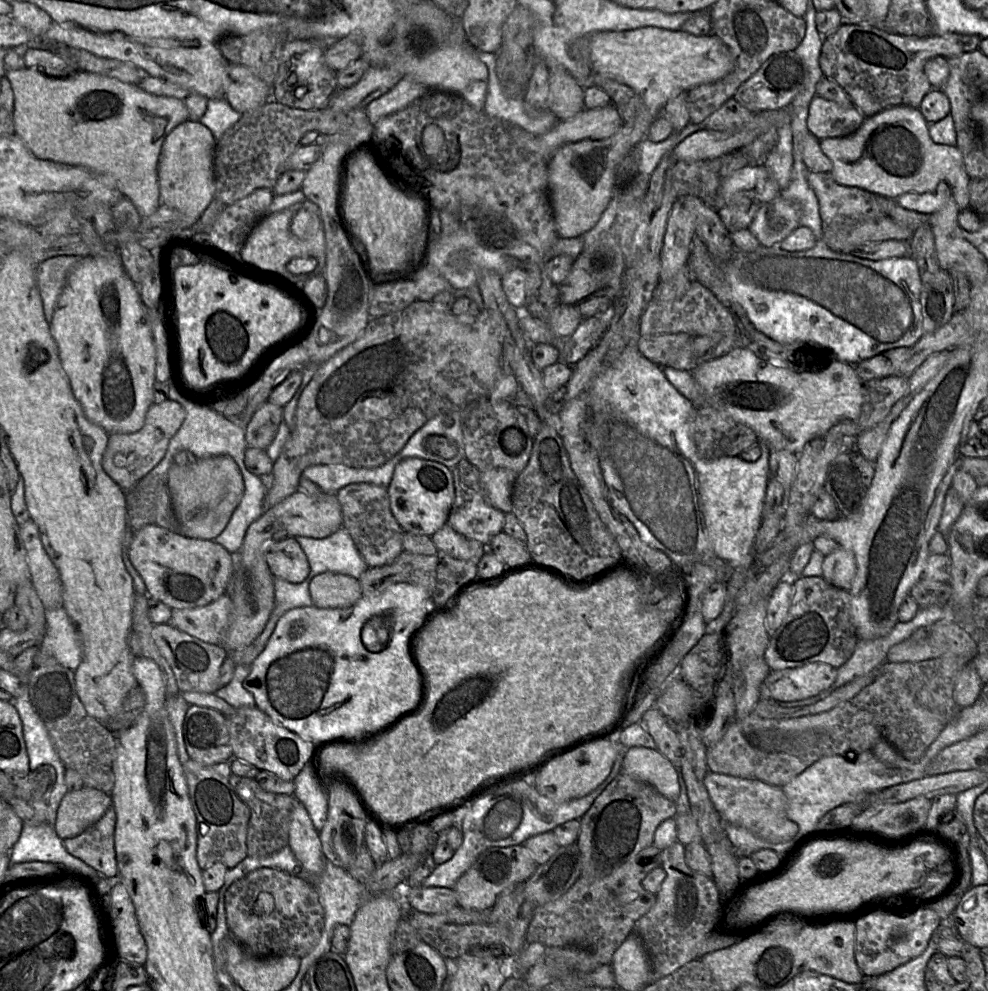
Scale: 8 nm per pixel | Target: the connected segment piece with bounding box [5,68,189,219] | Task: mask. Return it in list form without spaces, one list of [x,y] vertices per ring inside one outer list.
[[[23,68],[6,71],[14,94],[14,128],[35,157],[65,165],[82,167],[103,176],[102,182],[115,187],[136,207],[141,219],[154,214],[160,205],[157,167],[166,137],[189,120],[184,102],[179,99],[148,94],[137,85],[126,84],[106,76],[78,71],[65,78],[53,78]]]

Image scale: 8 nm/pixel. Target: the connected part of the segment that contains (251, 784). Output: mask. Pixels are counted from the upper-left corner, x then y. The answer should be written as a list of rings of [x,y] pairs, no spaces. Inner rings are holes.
[[[231,774],[229,782],[238,797],[250,810],[247,833],[248,855],[266,857],[289,845],[289,824],[293,809],[300,803],[294,795],[276,794],[263,790],[255,778]]]

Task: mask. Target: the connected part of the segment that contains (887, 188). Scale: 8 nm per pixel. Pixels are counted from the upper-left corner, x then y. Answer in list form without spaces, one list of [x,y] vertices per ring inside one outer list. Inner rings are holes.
[[[893,107],[867,118],[857,132],[848,137],[819,141],[811,134],[806,135],[799,142],[799,152],[803,164],[810,172],[830,174],[837,183],[844,186],[896,199],[906,193],[931,192],[940,182],[945,182],[952,189],[952,197],[959,210],[968,208],[970,207],[969,185],[972,179],[965,170],[962,154],[956,146],[933,142],[929,135],[929,125],[918,108]]]

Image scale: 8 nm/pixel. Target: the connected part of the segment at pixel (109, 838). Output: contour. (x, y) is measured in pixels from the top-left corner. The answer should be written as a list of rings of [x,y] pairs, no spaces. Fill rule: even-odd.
[[[112,805],[97,822],[89,826],[81,834],[63,840],[67,851],[106,877],[118,875],[118,864],[115,851],[116,821],[116,811]]]

